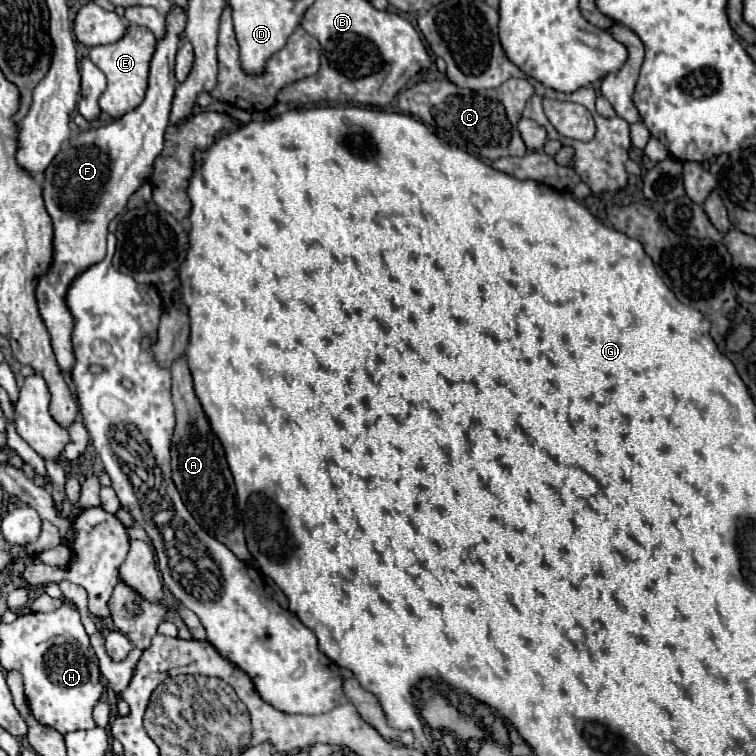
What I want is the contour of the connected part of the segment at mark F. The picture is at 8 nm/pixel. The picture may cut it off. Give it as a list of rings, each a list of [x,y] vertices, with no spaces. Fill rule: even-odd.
[[[174,5],[166,13],[166,35],[158,39],[154,57],[150,61],[148,91],[144,101],[116,121],[80,133],[78,137],[70,139],[70,145],[64,143],[60,153],[46,169],[44,205],[54,221],[54,257],[48,277],[40,275],[36,281],[36,299],[40,317],[52,337],[52,349],[58,365],[64,371],[70,371],[70,365],[74,363],[74,355],[70,353],[70,313],[66,313],[66,305],[62,305],[66,285],[70,285],[70,281],[82,269],[86,269],[86,265],[102,261],[106,255],[108,223],[126,207],[126,201],[134,189],[150,179],[152,163],[164,145],[164,129],[168,125],[174,89],[178,83],[174,75],[174,59],[184,25],[184,7]]]

